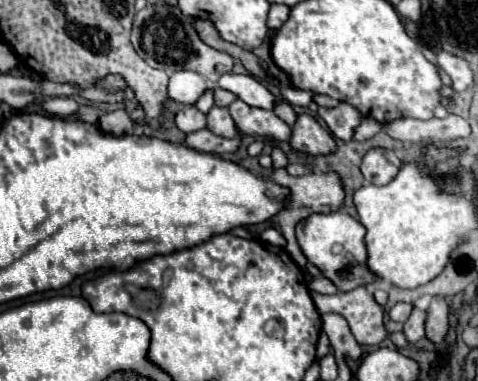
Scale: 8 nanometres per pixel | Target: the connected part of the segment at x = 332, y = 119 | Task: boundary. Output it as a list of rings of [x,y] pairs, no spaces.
[[[339,103],[335,109],[319,107],[319,115],[327,123],[327,127],[331,129],[331,133],[337,139],[343,139],[343,141],[349,141],[353,137],[353,129],[363,119],[361,113],[355,107],[347,105],[347,103]]]

